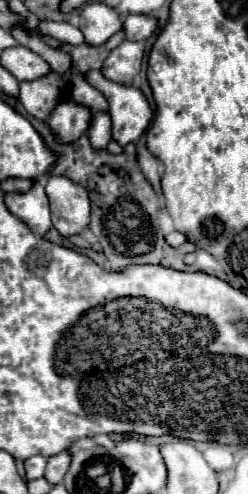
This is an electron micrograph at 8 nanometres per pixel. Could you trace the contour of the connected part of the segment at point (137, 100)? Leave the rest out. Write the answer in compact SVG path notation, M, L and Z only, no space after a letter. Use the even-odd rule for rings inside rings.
M88 71L86 81L104 93L110 103L110 119L112 119L112 139L122 147L134 143L152 119L152 109L136 87L126 87L108 81L100 71Z

